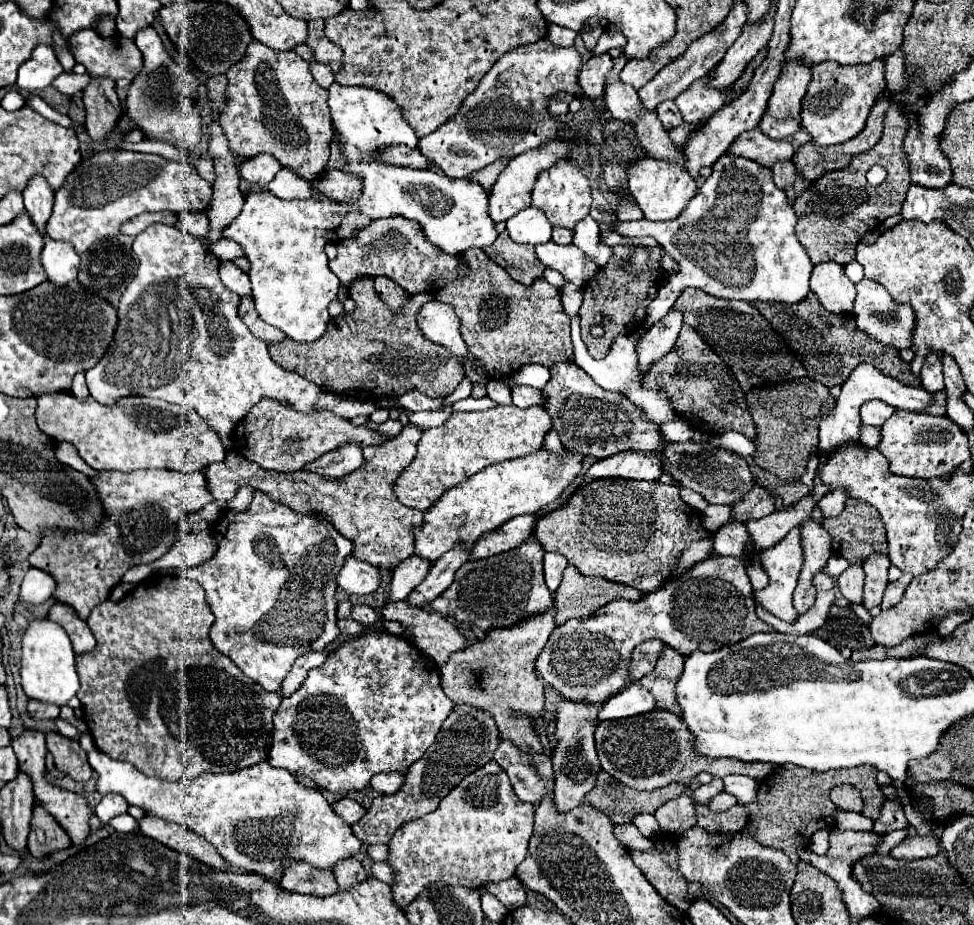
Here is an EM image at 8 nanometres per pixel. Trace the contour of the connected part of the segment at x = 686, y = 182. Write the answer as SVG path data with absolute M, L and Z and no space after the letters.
M643 158L629 168L629 192L647 220L673 220L697 194L697 184L683 166L667 160Z

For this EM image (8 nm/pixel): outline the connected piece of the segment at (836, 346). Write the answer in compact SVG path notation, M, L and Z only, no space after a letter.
M813 292L809 294L809 298L805 298L805 302L799 302L793 306L759 304L759 302L755 306L761 312L761 316L769 320L779 334L785 334L783 340L789 344L791 350L797 352L797 358L807 370L807 376L815 382L825 384L827 388L841 386L849 378L853 368L857 368L861 362L873 364L885 376L891 376L903 384L909 384L909 386L921 384L919 378L913 378L909 364L901 360L897 350L881 346L879 342L873 342L873 338L869 338L865 332L857 330L851 314L833 314L825 310Z

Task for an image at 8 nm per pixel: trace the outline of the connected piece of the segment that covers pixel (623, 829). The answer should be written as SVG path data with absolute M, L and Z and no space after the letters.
M633 824L615 826L615 834L617 834L619 842L623 842L629 850L651 850L655 846L655 842L647 840Z

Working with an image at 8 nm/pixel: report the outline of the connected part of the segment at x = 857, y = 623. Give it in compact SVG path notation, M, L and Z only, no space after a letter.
M835 604L829 608L825 624L819 630L815 630L815 634L835 648L847 646L851 650L859 650L859 648L871 648L875 644L869 626L865 626L863 620L859 620L853 614L853 610L839 608Z

